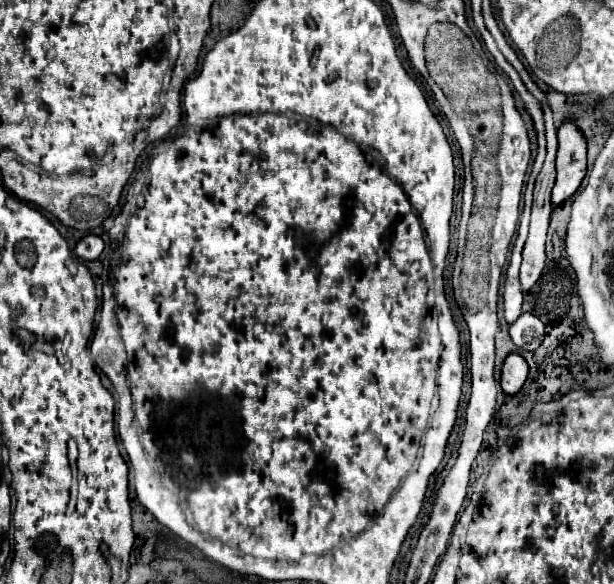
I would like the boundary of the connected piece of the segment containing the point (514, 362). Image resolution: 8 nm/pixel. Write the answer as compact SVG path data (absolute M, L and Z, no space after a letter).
M510 354L504 362L504 368L502 368L500 386L506 394L516 394L524 386L526 376L528 376L526 360L520 354Z

